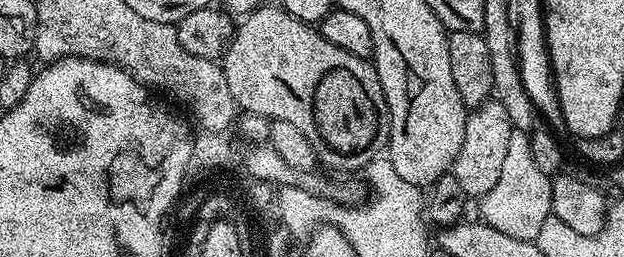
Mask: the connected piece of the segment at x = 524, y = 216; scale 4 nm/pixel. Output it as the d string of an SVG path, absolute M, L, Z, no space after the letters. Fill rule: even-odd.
M512 129L505 162L498 181L484 198L481 198L480 217L495 230L511 235L514 239L535 241L542 225L552 212L552 185L536 166L532 158L529 134L522 129Z

